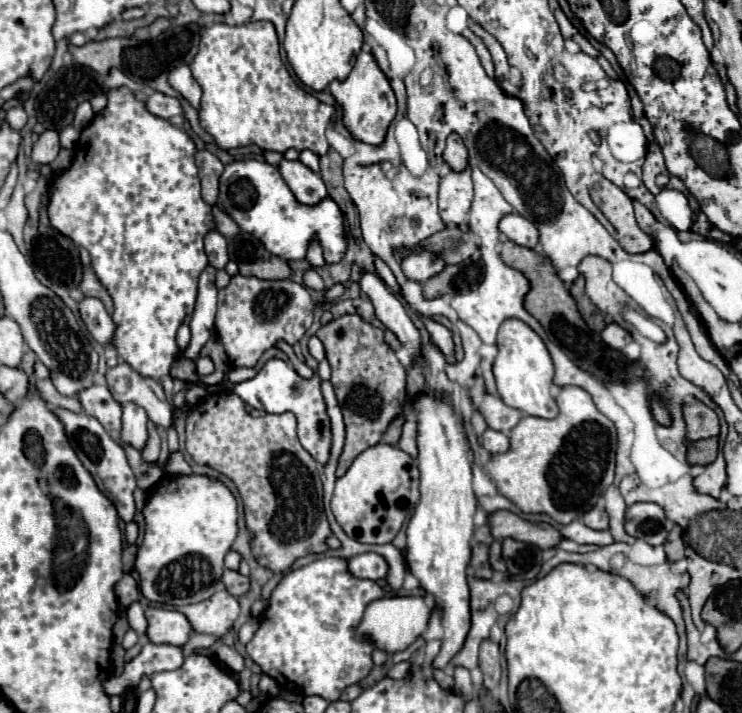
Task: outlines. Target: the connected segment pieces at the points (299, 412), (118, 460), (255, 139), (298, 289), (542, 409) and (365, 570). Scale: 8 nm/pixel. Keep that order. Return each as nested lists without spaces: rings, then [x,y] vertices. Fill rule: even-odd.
[[[268,360],[260,372],[250,378],[244,380],[240,384],[234,384],[232,388],[248,406],[256,408],[256,410],[264,410],[264,412],[294,412],[296,420],[298,420],[298,438],[302,442],[302,446],[322,464],[328,462],[328,454],[330,454],[330,418],[326,416],[326,404],[320,392],[320,376],[314,374],[314,378],[304,380],[300,378],[294,368],[290,364],[286,364],[284,360]]]
[[[54,408],[52,410],[58,420],[64,424],[64,430],[68,434],[70,446],[74,448],[76,456],[80,458],[80,462],[84,464],[84,468],[92,474],[96,486],[108,494],[108,498],[112,500],[112,504],[118,510],[118,516],[128,524],[130,520],[134,520],[136,514],[136,504],[134,504],[134,490],[136,490],[136,478],[134,472],[128,464],[126,458],[126,450],[122,448],[122,444],[118,444],[118,440],[114,440],[106,428],[94,418],[88,416],[86,412],[70,412],[64,408]]]
[[[246,22],[240,26],[214,24],[206,28],[200,40],[200,50],[192,60],[192,74],[202,86],[200,124],[206,128],[206,132],[214,136],[216,146],[220,146],[222,150],[248,144],[256,144],[262,150],[272,150],[280,154],[288,148],[294,148],[298,152],[312,150],[314,154],[324,156],[330,150],[326,128],[332,128],[336,108],[316,100],[290,78],[286,66],[280,60],[278,36],[272,22]]]
[[[236,274],[226,288],[218,290],[216,332],[234,366],[254,366],[262,352],[272,348],[278,340],[286,340],[294,346],[312,326],[312,308],[314,302],[308,290],[294,280],[264,282]]]
[[[508,318],[502,322],[498,330],[498,356],[494,360],[494,376],[500,398],[530,416],[540,418],[554,418],[558,416],[556,400],[550,394],[552,378],[554,378],[554,364],[546,350],[542,338],[522,320]]]
[[[366,552],[366,554],[358,554],[358,556],[350,558],[348,570],[352,576],[368,578],[368,580],[380,580],[388,572],[386,560],[382,560],[382,556],[374,554],[374,552]]]

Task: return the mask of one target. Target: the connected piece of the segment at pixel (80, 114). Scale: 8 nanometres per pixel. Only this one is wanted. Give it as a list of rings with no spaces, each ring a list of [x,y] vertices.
[[[86,100],[86,102],[82,102],[78,108],[76,108],[76,116],[74,116],[74,128],[76,130],[82,130],[90,120],[92,120],[92,116],[94,116],[94,112],[92,112],[92,106],[90,106],[90,102]]]

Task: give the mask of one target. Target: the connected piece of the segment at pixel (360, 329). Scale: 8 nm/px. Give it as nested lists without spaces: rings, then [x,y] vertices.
[[[344,314],[332,320],[316,336],[326,348],[326,360],[332,368],[330,382],[346,424],[346,442],[336,470],[336,476],[344,476],[352,460],[368,446],[378,444],[390,420],[400,414],[406,400],[406,370],[394,350],[384,342],[384,330],[372,326],[358,314]]]

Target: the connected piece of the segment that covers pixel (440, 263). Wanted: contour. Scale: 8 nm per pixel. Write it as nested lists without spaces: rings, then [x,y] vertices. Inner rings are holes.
[[[420,250],[414,254],[404,256],[402,260],[402,270],[410,280],[426,282],[430,276],[442,272],[446,262],[432,250]]]

